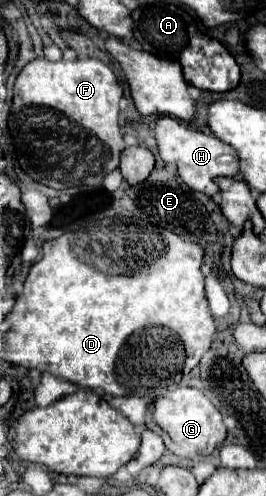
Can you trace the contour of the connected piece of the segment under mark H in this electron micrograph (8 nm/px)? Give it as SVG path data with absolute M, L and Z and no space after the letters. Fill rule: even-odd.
M157 117L155 121L155 139L157 139L157 149L161 159L169 165L177 165L177 173L183 179L185 185L189 185L193 191L205 193L205 195L215 195L219 189L215 185L215 177L227 175L235 177L239 175L239 165L237 165L237 153L233 149L219 141L213 135L207 135L203 131L191 129L189 125L173 119L173 117Z

